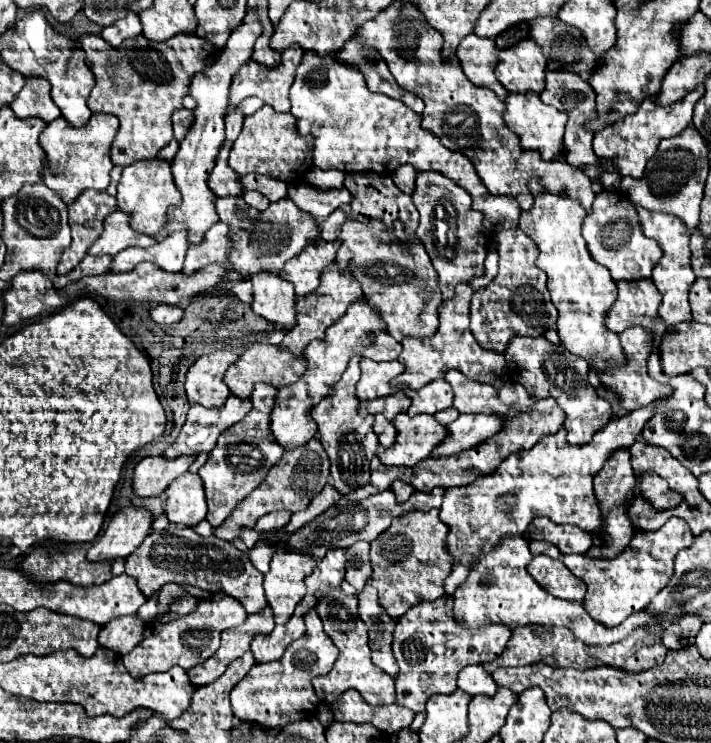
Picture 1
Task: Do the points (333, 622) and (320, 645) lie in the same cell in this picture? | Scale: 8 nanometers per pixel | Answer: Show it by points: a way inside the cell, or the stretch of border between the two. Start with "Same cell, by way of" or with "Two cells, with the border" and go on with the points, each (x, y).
Two cells, with the border (315, 609), (322, 619), (324, 632), (326, 632), (339, 650), (338, 659), (330, 672), (315, 677), (311, 681), (320, 706)

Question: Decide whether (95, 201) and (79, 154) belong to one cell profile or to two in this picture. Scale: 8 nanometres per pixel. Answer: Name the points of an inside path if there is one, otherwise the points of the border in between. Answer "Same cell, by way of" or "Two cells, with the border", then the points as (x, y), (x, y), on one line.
Two cells, with the border (67, 206), (76, 203), (76, 200), (79, 199), (79, 197), (85, 191), (106, 191)

